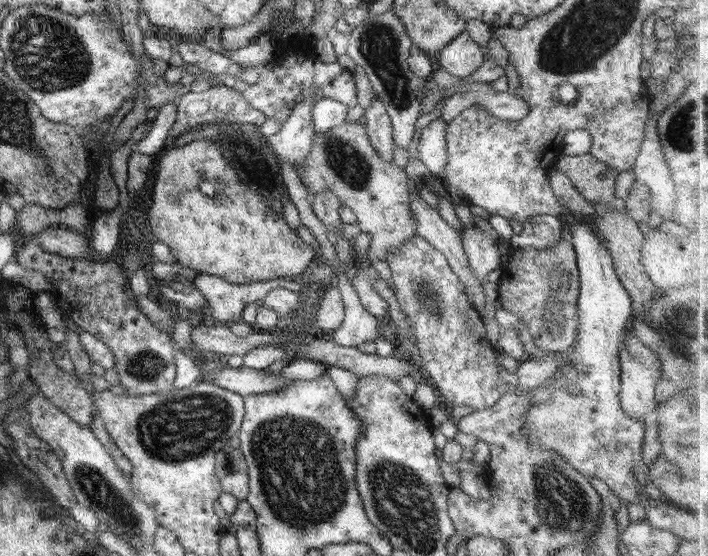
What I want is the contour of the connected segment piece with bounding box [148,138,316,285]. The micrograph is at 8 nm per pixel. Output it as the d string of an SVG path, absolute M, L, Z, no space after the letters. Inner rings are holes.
M204 138L194 140L184 147L170 147L170 150L159 158L152 205L148 214L148 222L157 242L170 247L176 258L176 267L188 266L197 274L217 276L230 284L244 285L274 278L295 277L302 274L316 258L314 248L292 231L286 217L273 210L268 200L240 180L230 160L222 156L218 144ZM204 180L216 185L213 198L201 192L199 184ZM219 183L224 183L223 190L217 188Z

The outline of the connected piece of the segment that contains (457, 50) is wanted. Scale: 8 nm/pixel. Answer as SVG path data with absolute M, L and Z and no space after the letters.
M464 31L433 58L440 64L440 68L455 77L464 79L484 62L484 56L483 48L471 40Z

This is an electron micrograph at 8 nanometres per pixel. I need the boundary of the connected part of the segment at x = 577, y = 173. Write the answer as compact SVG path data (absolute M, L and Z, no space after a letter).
M589 152L578 156L560 154L556 167L570 178L576 190L588 202L611 205L615 198L615 180L619 170Z

